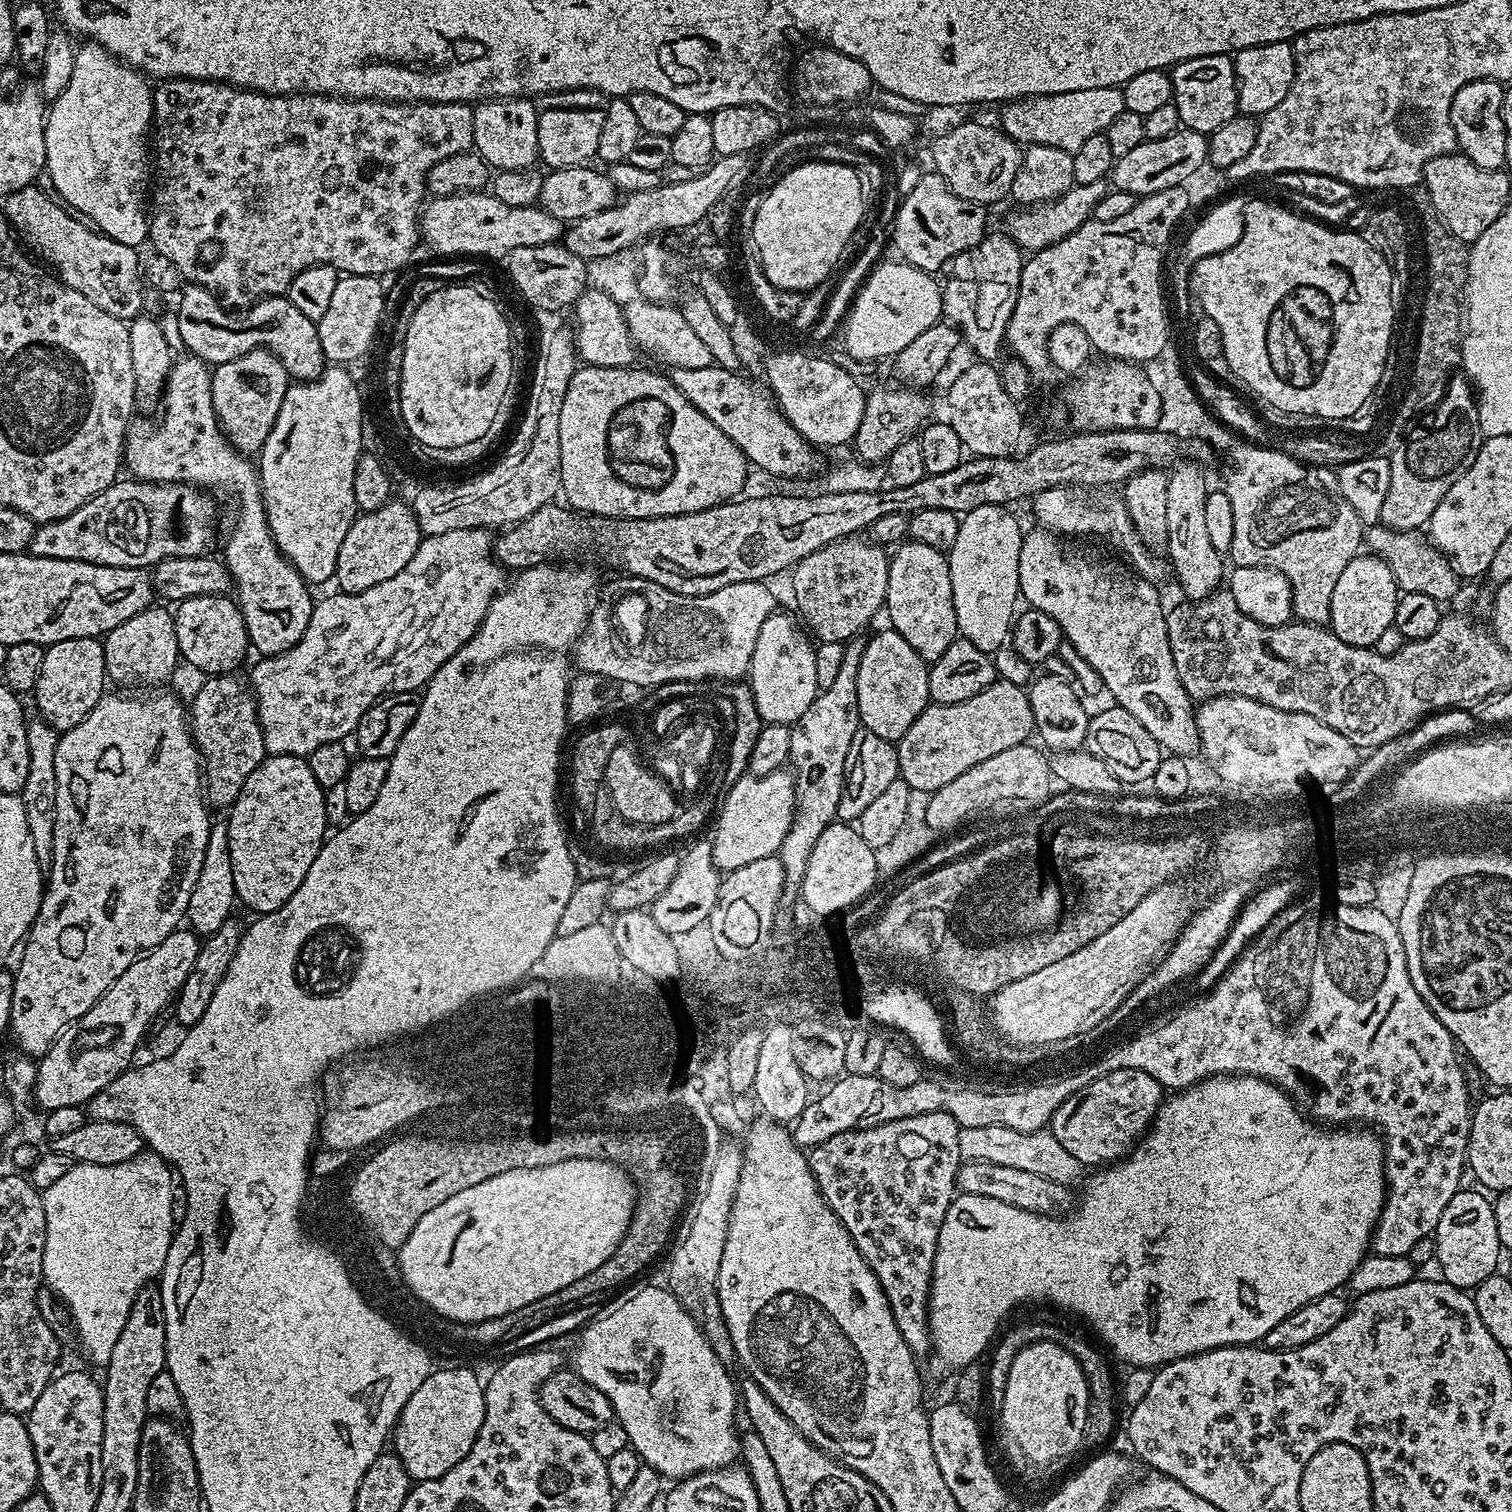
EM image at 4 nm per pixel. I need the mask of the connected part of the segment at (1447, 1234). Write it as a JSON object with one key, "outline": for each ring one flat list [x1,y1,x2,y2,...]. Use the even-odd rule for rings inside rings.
{"outline":[[1461,1190,1454,1194,1454,1198,1450,1198,1446,1210,1442,1210,1442,1218,1438,1218,1434,1233,1435,1263,1440,1264,1439,1275,1455,1288,1465,1290,1476,1289,1483,1280,1493,1276,1502,1264,1502,1249,1498,1242,1498,1226,1494,1223,1493,1201,1483,1191,1475,1191]]}

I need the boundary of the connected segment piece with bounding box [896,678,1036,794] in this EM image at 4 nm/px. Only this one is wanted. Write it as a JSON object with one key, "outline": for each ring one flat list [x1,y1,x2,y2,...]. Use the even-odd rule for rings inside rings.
{"outline":[[1001,678,986,686,982,694,966,698,966,702,929,703,896,744,899,779,905,780,913,793,937,792,958,774,966,774,970,766,978,766,978,762,986,762,986,758,994,758,994,754,1002,754,1010,746,1025,743,1035,727,1027,691]]}

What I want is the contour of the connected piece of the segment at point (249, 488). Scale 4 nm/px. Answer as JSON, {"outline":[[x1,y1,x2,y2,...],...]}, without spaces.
{"outline":[[184,354,184,357,177,359,173,363,168,375,168,381,164,384,164,393,162,395,162,405,164,409,160,412,160,420,156,420,151,424,148,420,137,419,135,423,128,429,128,435,124,442,124,459,122,461,123,467,128,468,133,477,138,480,146,480,150,484,195,484,197,488,201,490,213,490,214,488,218,492,224,492,224,496,228,500,232,500,232,508,236,511,236,521,232,524,232,529,228,532,228,541,224,544,224,554,222,554,222,561,225,567,228,568,229,574,232,576,234,581,234,596,240,605,240,613,242,618,246,622,246,630,248,631,248,642,253,649,256,648,260,651,261,657,265,656,277,656,282,654,286,650,290,650,295,644,300,641,302,634,306,634,306,626,310,626,310,618,312,617,312,610,314,607,314,596,311,596,309,585,304,581,303,578,298,574,298,570,294,570,294,566,287,560,284,555,278,550,278,546,274,542,272,537,272,531,268,525,268,515,264,509,264,495,260,489,260,473,257,465,253,463,251,459,244,453,236,449,228,438,225,436,223,429,220,426,218,417,215,414,214,402,211,396,211,382,212,372,210,371,209,365,205,364,204,361,200,360,199,357,191,354]]}

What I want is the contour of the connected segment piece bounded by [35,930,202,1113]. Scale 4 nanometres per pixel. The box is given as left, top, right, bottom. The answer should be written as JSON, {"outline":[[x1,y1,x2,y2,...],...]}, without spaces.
{"outline":[[192,930,171,932,158,946,138,957,82,1018,61,1032,36,1064,35,1103,44,1107,45,1113,64,1106,87,1105,94,1094,130,1067,132,1055,145,1039,148,1016,158,1015,175,1001,198,958,201,943,201,937]]}

